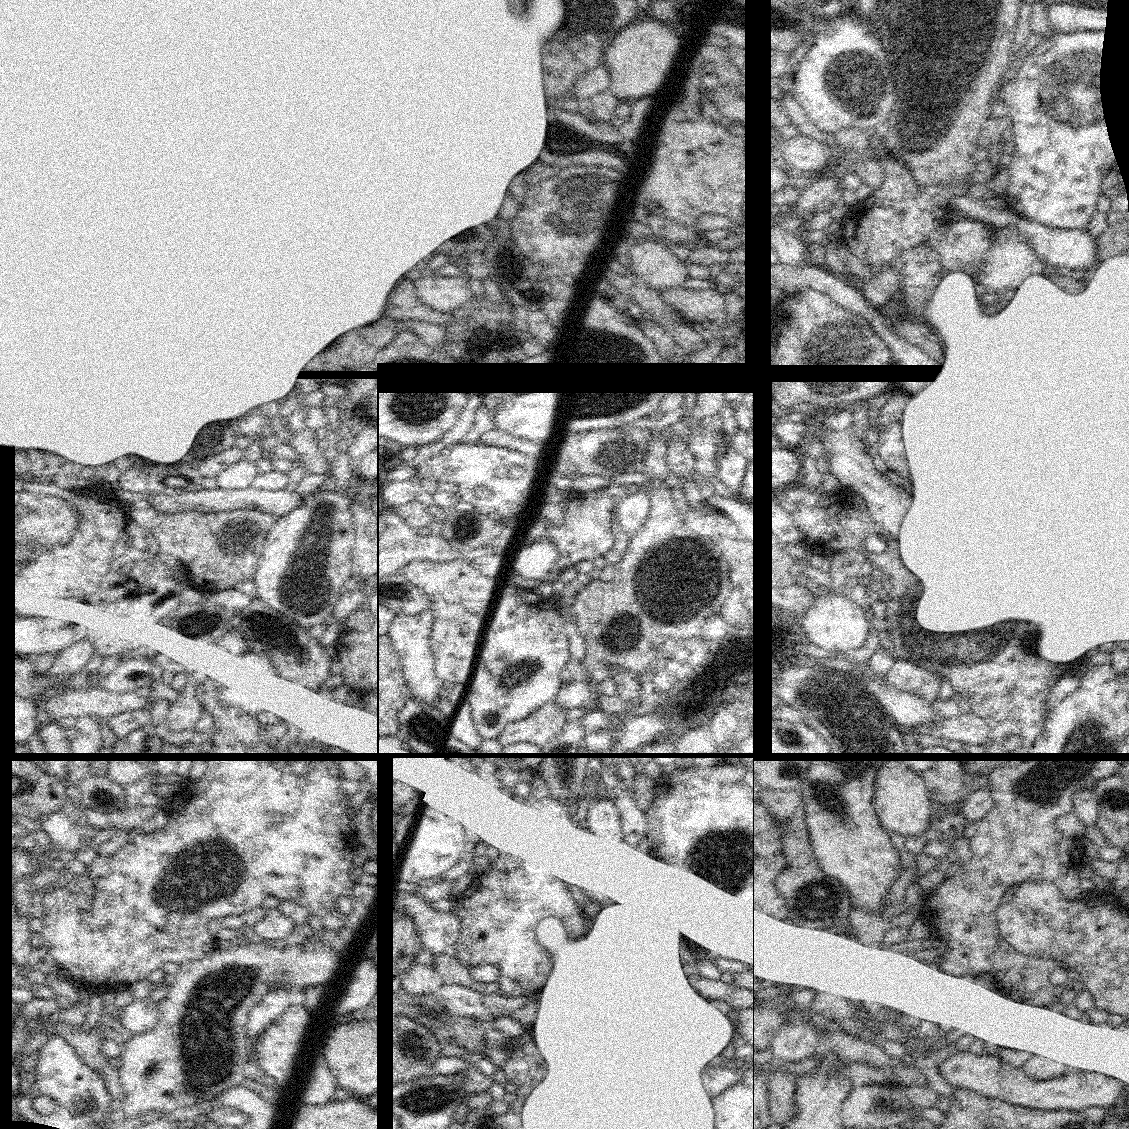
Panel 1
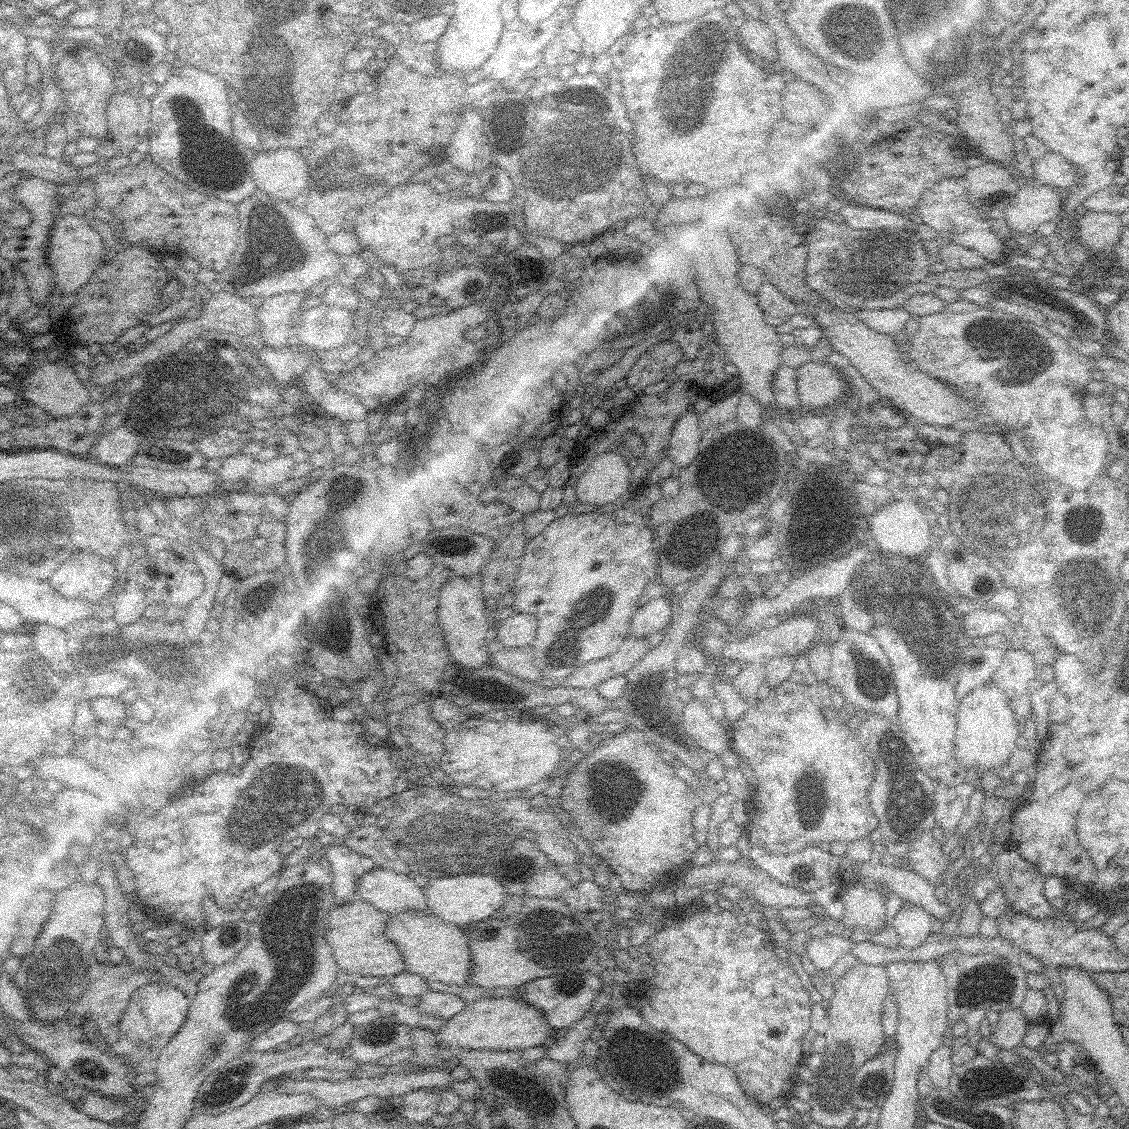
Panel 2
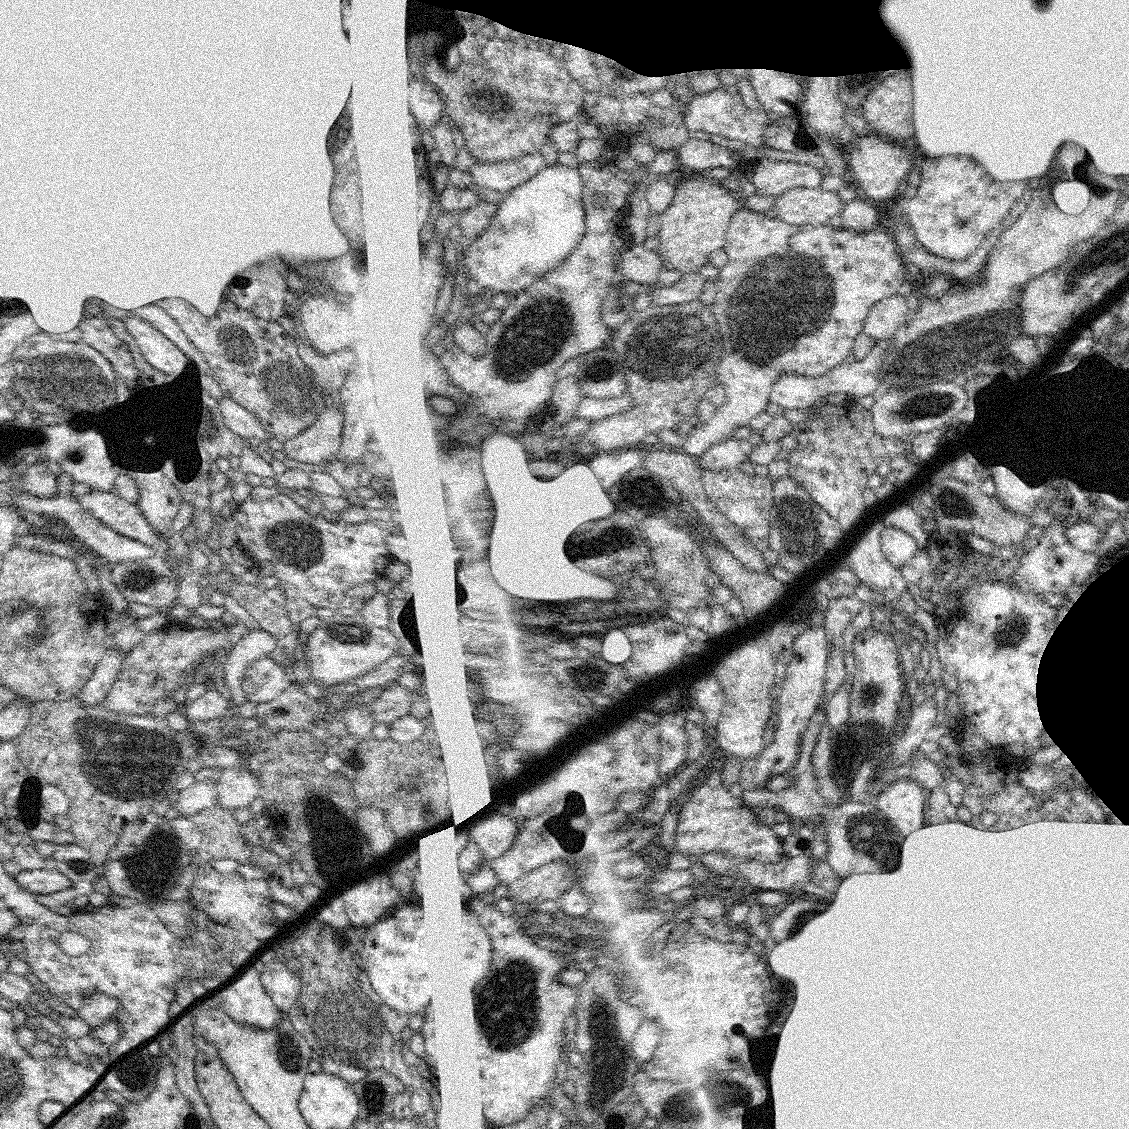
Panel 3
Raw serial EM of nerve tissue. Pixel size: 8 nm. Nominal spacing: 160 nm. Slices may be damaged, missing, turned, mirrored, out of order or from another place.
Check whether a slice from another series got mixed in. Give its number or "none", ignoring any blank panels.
none

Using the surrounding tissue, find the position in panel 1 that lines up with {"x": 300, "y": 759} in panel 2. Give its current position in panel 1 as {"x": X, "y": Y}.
{"x": 243, "y": 837}

